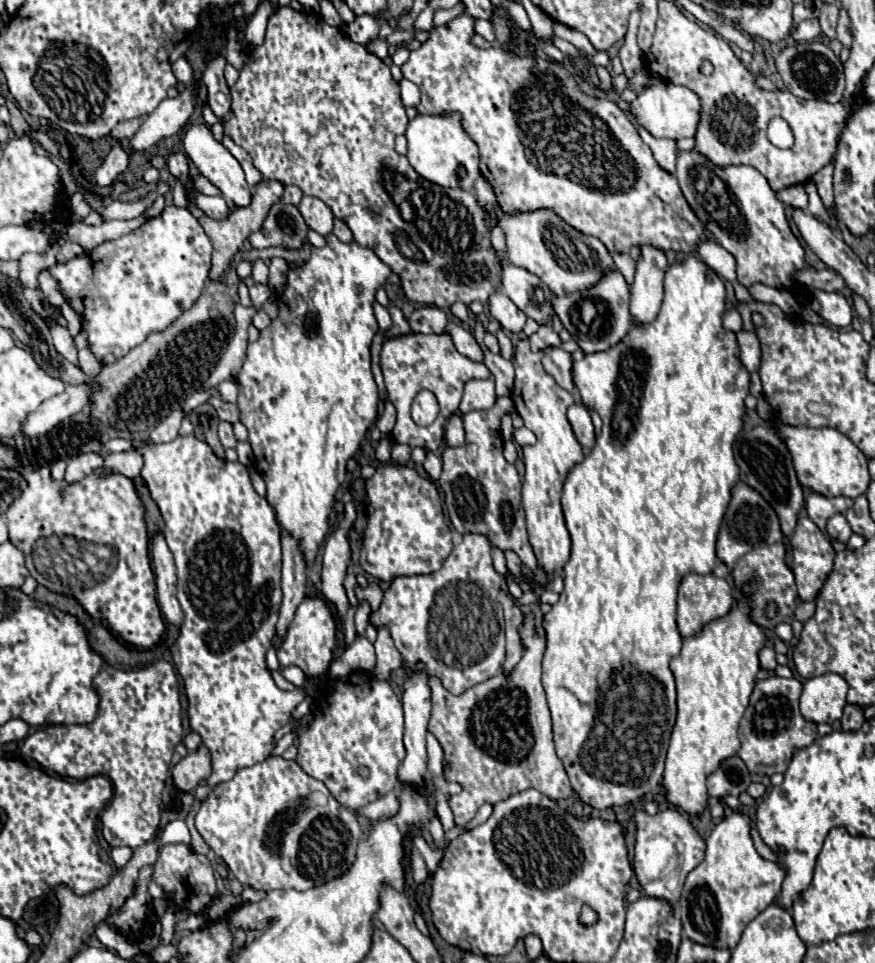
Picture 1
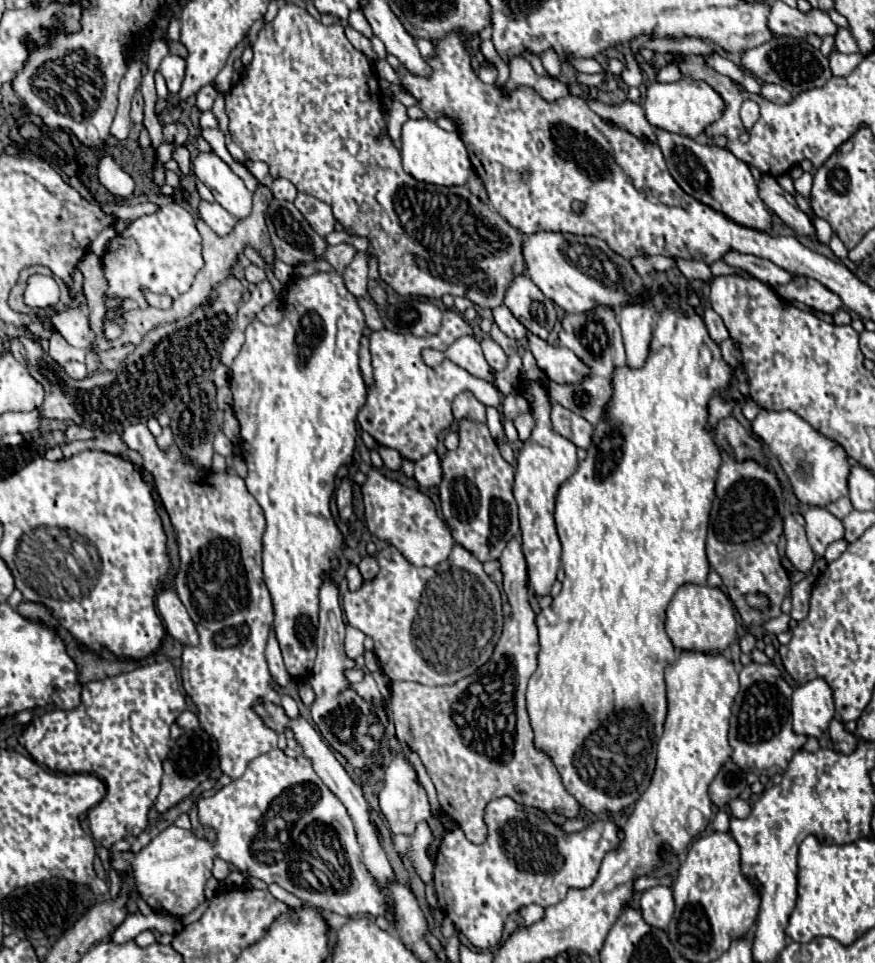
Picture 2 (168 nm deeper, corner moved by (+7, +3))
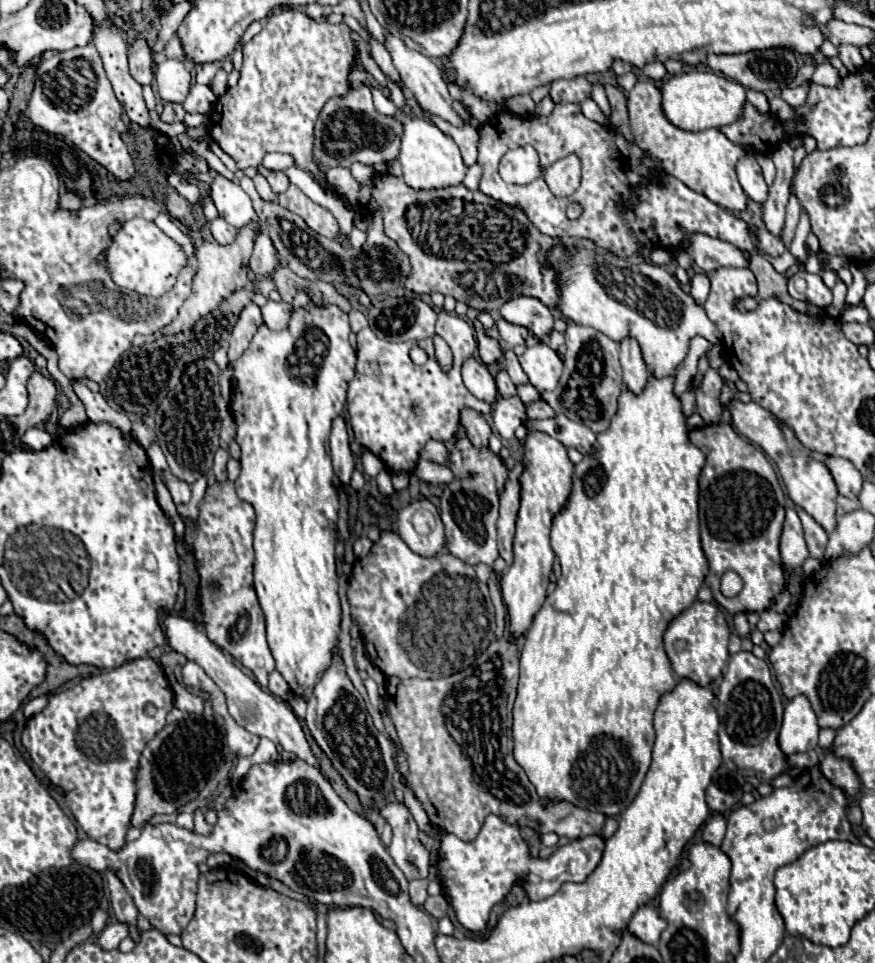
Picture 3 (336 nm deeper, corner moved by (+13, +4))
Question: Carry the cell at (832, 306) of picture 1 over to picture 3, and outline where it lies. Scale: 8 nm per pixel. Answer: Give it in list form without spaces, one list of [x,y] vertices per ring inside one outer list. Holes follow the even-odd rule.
[[[799,270],[799,276],[807,282],[807,288],[805,288],[805,292],[797,292],[793,280],[789,280],[789,294],[793,298],[805,300],[805,302],[809,302],[809,304],[813,304],[817,308],[825,308],[825,306],[831,304],[831,300],[833,300],[831,290],[825,286],[825,282],[823,282],[823,278],[819,274],[811,274],[807,270]]]

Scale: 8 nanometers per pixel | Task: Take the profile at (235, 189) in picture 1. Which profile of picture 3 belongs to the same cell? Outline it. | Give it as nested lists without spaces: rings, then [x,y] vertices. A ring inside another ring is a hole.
[[[217,176],[211,182],[211,198],[219,210],[219,216],[235,228],[245,228],[257,218],[251,198],[241,190],[239,184],[223,176]]]

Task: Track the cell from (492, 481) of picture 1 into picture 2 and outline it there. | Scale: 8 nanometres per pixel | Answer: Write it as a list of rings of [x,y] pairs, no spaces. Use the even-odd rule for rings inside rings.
[[[461,419],[457,425],[459,431],[459,447],[455,451],[447,451],[441,459],[441,467],[443,467],[443,479],[439,483],[439,499],[441,499],[441,509],[443,509],[443,517],[445,523],[455,539],[455,543],[463,545],[465,549],[469,549],[479,561],[489,561],[489,559],[497,559],[501,555],[501,551],[505,549],[505,545],[513,539],[519,537],[521,529],[519,529],[519,519],[517,519],[517,503],[513,499],[513,467],[501,457],[495,439],[491,437],[489,429],[485,423],[479,421],[469,421],[469,419]]]

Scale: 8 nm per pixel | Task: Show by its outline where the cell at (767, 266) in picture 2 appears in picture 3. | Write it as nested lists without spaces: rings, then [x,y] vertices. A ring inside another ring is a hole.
[[[691,236],[691,248],[687,248],[687,254],[693,258],[695,266],[699,266],[707,274],[723,266],[747,266],[747,258],[739,248],[723,240],[711,240],[711,236]]]

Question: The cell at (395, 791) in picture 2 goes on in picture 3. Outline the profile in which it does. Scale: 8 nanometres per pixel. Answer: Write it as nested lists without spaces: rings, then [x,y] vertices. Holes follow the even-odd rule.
[[[387,802],[381,806],[381,816],[393,828],[393,840],[389,844],[389,854],[405,874],[407,880],[427,878],[429,874],[429,850],[417,838],[417,824],[405,804]]]

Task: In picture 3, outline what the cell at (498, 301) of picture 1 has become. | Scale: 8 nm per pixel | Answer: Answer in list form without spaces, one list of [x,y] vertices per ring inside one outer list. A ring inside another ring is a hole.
[[[499,320],[497,322],[497,328],[499,328],[499,334],[501,338],[505,340],[507,346],[517,346],[517,344],[525,344],[525,338],[527,338],[527,328],[523,326],[517,326],[517,324],[509,324],[505,320]]]

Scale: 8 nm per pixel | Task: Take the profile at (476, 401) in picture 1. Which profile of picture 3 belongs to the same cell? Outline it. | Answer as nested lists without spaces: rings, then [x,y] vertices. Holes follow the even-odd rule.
[[[467,408],[461,412],[461,424],[465,426],[467,436],[475,448],[487,448],[487,442],[491,436],[491,426],[487,424],[487,420],[481,414]]]

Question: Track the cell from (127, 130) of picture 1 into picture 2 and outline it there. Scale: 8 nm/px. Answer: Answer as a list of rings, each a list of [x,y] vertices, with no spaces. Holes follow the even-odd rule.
[[[137,91],[135,97],[133,97],[133,107],[131,107],[131,121],[135,125],[141,125],[143,123],[143,97],[141,93]]]

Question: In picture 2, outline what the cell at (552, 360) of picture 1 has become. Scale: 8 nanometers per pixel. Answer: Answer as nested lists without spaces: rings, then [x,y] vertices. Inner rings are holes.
[[[525,275],[513,277],[503,303],[531,333],[539,335],[541,339],[547,339],[549,327],[553,327],[557,321],[555,303],[549,301]]]

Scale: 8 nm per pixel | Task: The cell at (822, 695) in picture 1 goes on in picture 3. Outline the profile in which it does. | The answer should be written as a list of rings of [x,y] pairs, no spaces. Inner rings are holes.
[[[805,696],[793,698],[785,706],[783,724],[779,730],[779,748],[785,756],[813,750],[817,746],[817,718]]]

